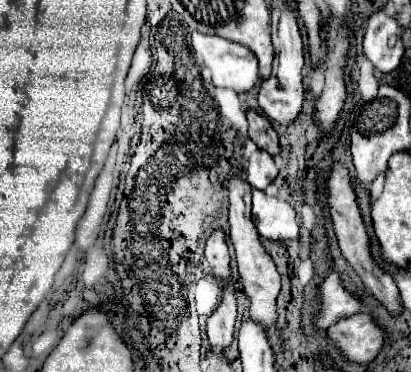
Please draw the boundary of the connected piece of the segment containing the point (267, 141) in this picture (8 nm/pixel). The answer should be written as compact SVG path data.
M247 110L247 122L249 122L249 138L261 148L267 150L269 154L279 154L279 142L277 142L277 132L273 130L269 118L259 114L257 110Z

